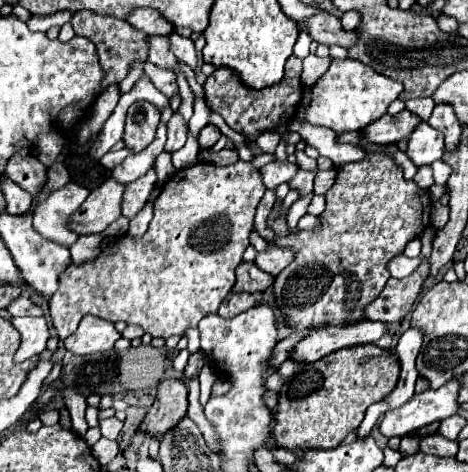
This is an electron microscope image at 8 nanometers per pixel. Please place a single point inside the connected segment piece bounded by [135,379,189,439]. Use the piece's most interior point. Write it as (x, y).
(170, 407)

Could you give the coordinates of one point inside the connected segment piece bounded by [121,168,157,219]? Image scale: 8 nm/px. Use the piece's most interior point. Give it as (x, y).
(137, 192)

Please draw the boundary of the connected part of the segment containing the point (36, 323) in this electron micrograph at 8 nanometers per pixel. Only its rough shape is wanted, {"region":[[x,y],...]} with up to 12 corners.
{"region":[[15,317],[25,339],[15,361],[27,361],[45,349],[49,329],[43,317]]}

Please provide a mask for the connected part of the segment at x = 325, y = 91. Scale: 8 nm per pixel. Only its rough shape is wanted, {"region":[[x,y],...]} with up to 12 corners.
{"region":[[333,59],[303,119],[335,133],[387,113],[403,85]]}

